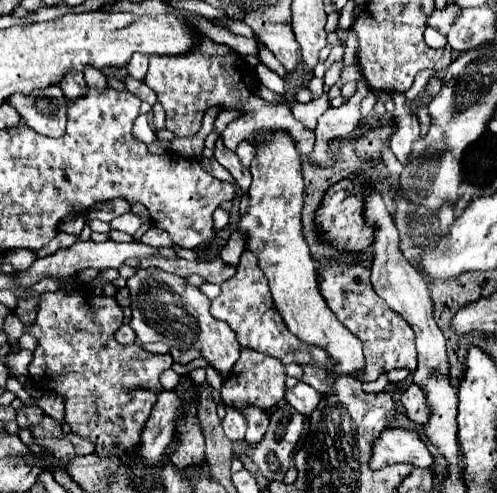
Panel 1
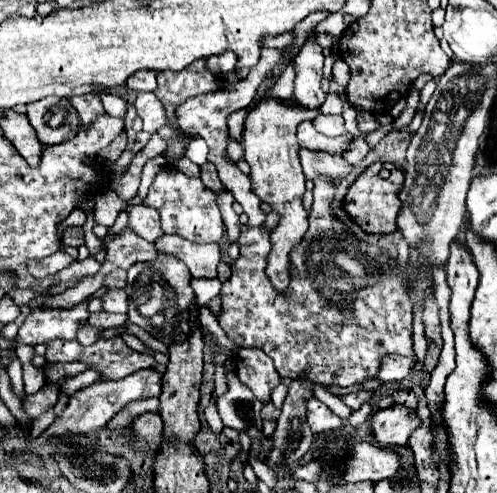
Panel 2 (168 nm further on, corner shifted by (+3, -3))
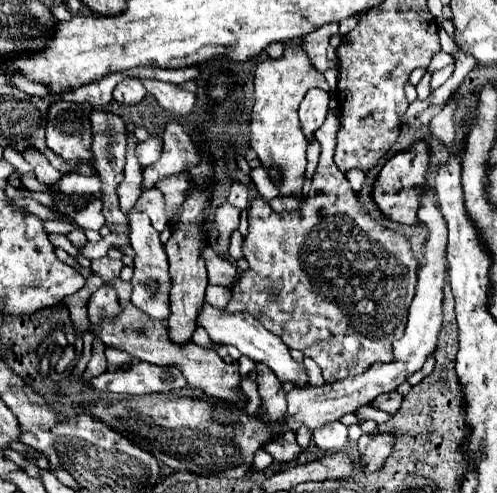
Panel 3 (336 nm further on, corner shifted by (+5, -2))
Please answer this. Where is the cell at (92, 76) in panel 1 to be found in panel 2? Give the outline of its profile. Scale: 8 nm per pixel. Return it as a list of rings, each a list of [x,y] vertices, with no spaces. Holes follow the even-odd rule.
[[[102,92],[100,98],[102,98],[102,104],[104,104],[106,114],[110,114],[110,116],[114,116],[114,118],[122,118],[122,120],[126,118],[126,108],[128,108],[128,104],[126,104],[120,96]]]

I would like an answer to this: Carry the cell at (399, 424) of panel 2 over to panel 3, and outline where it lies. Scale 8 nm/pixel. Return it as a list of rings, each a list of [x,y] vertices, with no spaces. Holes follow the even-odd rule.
[[[378,433],[378,435],[362,435],[358,439],[358,449],[362,455],[362,463],[366,467],[366,473],[376,471],[386,457],[392,453],[394,439],[388,433]]]

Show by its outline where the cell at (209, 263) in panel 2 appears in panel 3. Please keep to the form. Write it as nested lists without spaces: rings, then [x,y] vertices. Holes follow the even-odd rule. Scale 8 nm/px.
[[[206,245],[202,249],[202,257],[204,257],[206,269],[208,269],[208,283],[210,285],[232,285],[234,283],[238,269],[230,261],[218,257],[210,245]]]

